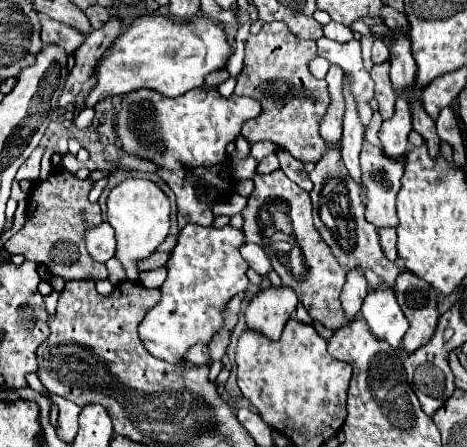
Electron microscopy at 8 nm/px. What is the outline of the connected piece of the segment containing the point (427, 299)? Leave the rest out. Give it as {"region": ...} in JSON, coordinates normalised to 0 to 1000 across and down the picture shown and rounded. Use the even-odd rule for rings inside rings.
{"region":[[[872,602],[850,615],[846,651],[854,687],[876,718],[876,736],[863,754],[863,781],[872,790],[884,790],[901,772],[910,772],[910,763],[919,763],[936,732],[940,655],[936,647],[927,647],[927,638],[919,638],[901,620],[884,620],[884,611]]]}

